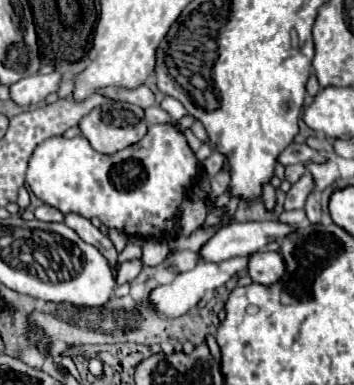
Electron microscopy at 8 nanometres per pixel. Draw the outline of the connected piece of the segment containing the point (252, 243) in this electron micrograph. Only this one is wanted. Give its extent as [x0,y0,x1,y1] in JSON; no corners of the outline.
[197,222,295,262]

